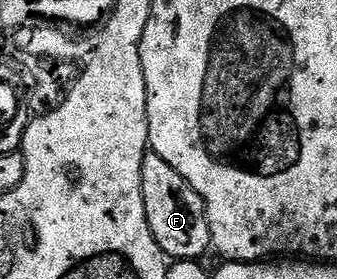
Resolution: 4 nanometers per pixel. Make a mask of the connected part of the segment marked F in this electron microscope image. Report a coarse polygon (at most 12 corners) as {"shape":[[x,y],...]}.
{"shape":[[143,158],[149,229],[171,261],[212,250],[203,198],[165,161]]}

